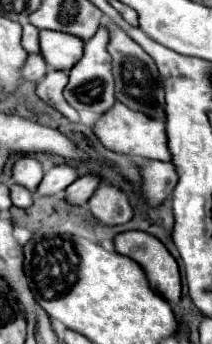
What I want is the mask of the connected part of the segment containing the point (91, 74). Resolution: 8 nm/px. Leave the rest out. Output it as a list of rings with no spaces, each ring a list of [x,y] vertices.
[[[97,32],[91,40],[85,42],[85,54],[83,58],[69,70],[69,84],[65,86],[65,100],[75,110],[91,110],[97,114],[107,112],[115,102],[115,80],[113,80],[113,64],[111,56],[105,50],[109,44],[109,32]]]

